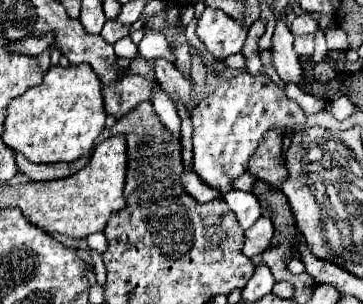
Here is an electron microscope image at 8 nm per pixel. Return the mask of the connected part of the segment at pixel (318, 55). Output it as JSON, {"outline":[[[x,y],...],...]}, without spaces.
{"outline":[[[323,32],[315,33],[315,49],[312,55],[314,63],[322,63],[326,61],[326,55],[328,55],[328,47]]]}

